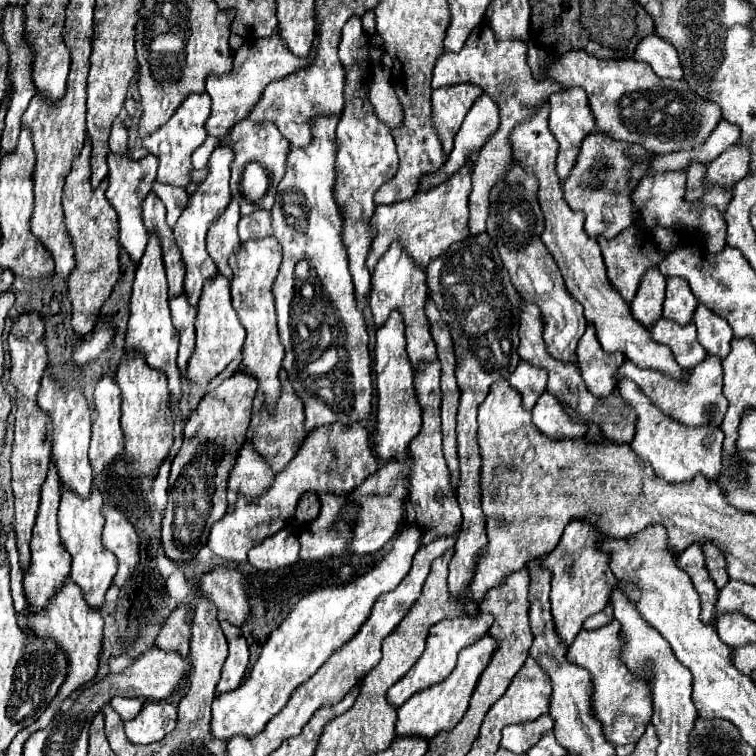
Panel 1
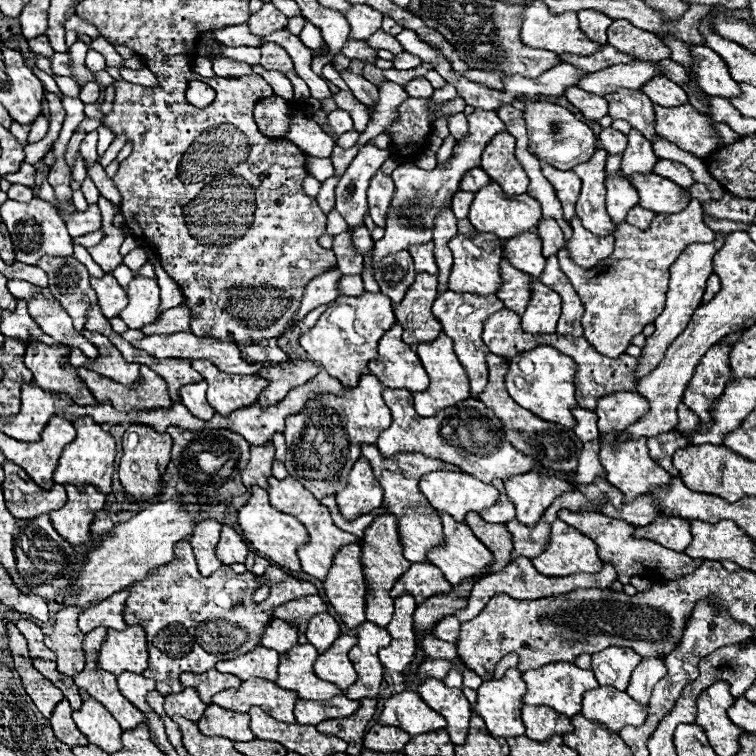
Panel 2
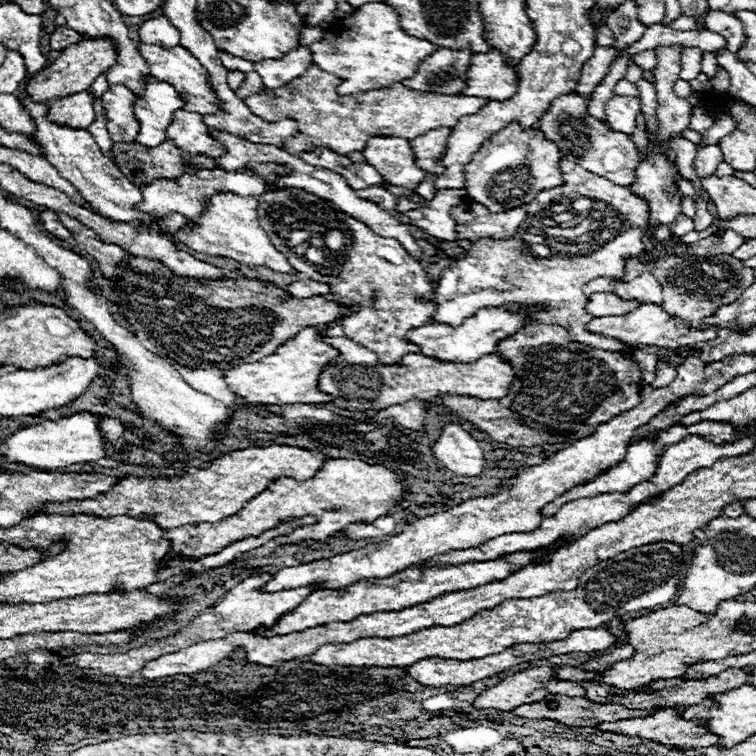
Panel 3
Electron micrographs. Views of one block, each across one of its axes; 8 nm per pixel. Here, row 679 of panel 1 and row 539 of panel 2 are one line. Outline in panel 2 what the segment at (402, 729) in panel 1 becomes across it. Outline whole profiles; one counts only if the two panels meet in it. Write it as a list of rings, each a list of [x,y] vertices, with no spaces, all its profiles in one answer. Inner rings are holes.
[[[442,512],[440,516],[446,544],[442,544],[442,548],[430,550],[430,564],[438,566],[452,586],[484,574],[492,564],[492,552],[482,542],[478,542],[478,538],[474,538],[474,532],[464,522],[454,522],[454,518]]]

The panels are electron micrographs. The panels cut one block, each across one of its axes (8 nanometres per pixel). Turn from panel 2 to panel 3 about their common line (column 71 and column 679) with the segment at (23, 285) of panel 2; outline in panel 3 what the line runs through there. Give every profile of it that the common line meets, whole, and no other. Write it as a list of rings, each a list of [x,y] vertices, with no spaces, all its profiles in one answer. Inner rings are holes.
[[[640,306],[632,310],[630,314],[624,314],[622,318],[594,318],[588,324],[590,332],[604,334],[610,338],[620,340],[622,344],[654,344],[654,346],[666,346],[666,348],[680,348],[686,344],[698,344],[706,340],[714,340],[718,336],[716,330],[700,330],[694,326],[688,326],[682,318],[670,316],[662,306]]]

